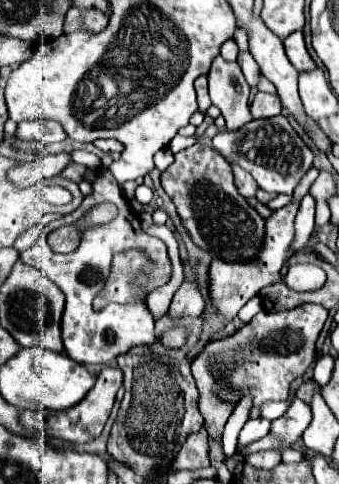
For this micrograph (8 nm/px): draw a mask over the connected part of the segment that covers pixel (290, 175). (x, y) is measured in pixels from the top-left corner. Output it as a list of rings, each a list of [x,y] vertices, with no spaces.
[[[274,116],[252,120],[236,132],[220,132],[214,136],[214,148],[232,164],[240,164],[248,170],[258,186],[270,194],[292,194],[302,176],[312,166],[312,152],[290,126],[288,118]]]

